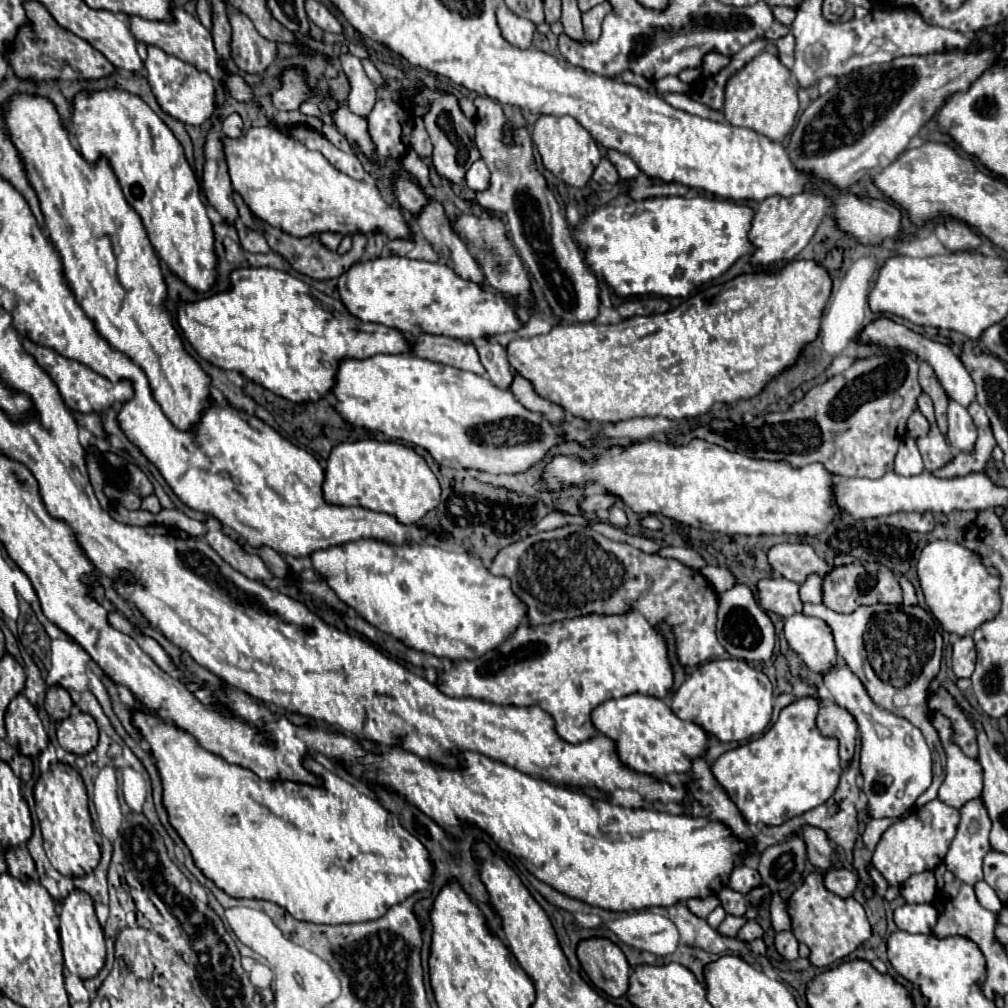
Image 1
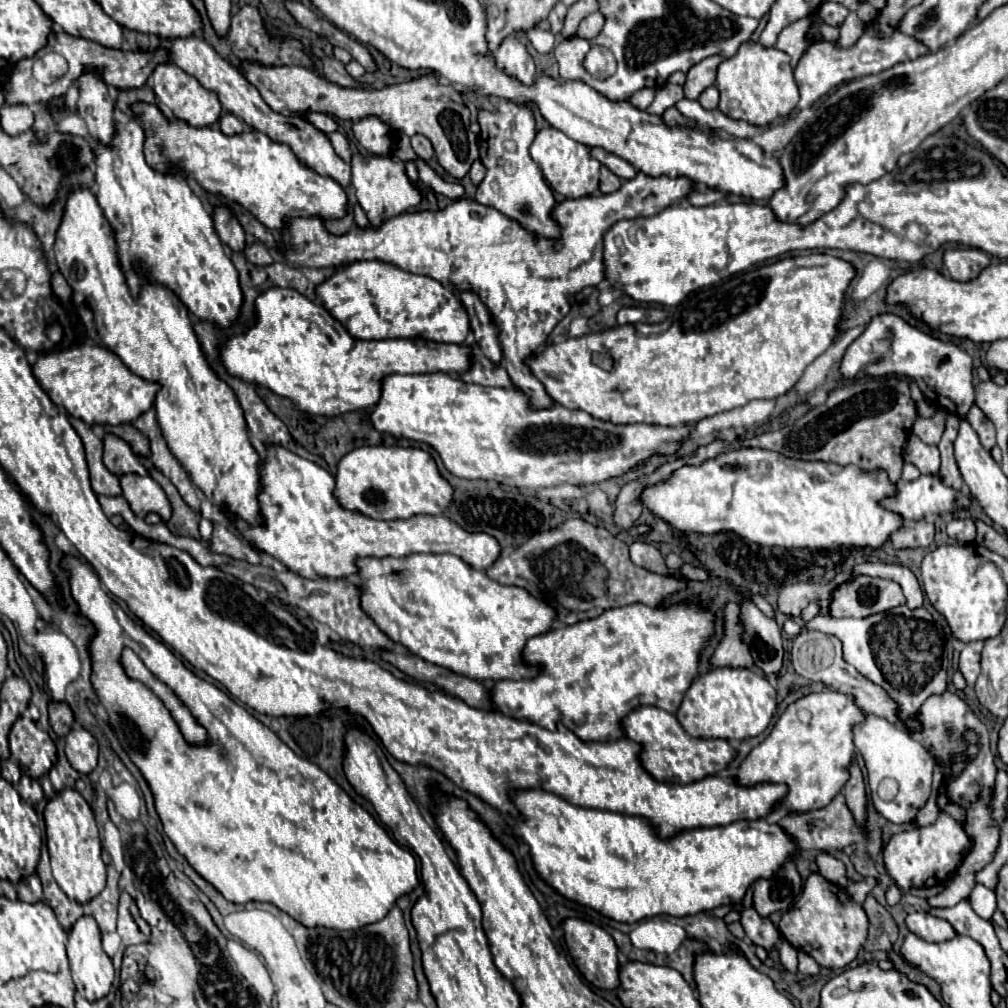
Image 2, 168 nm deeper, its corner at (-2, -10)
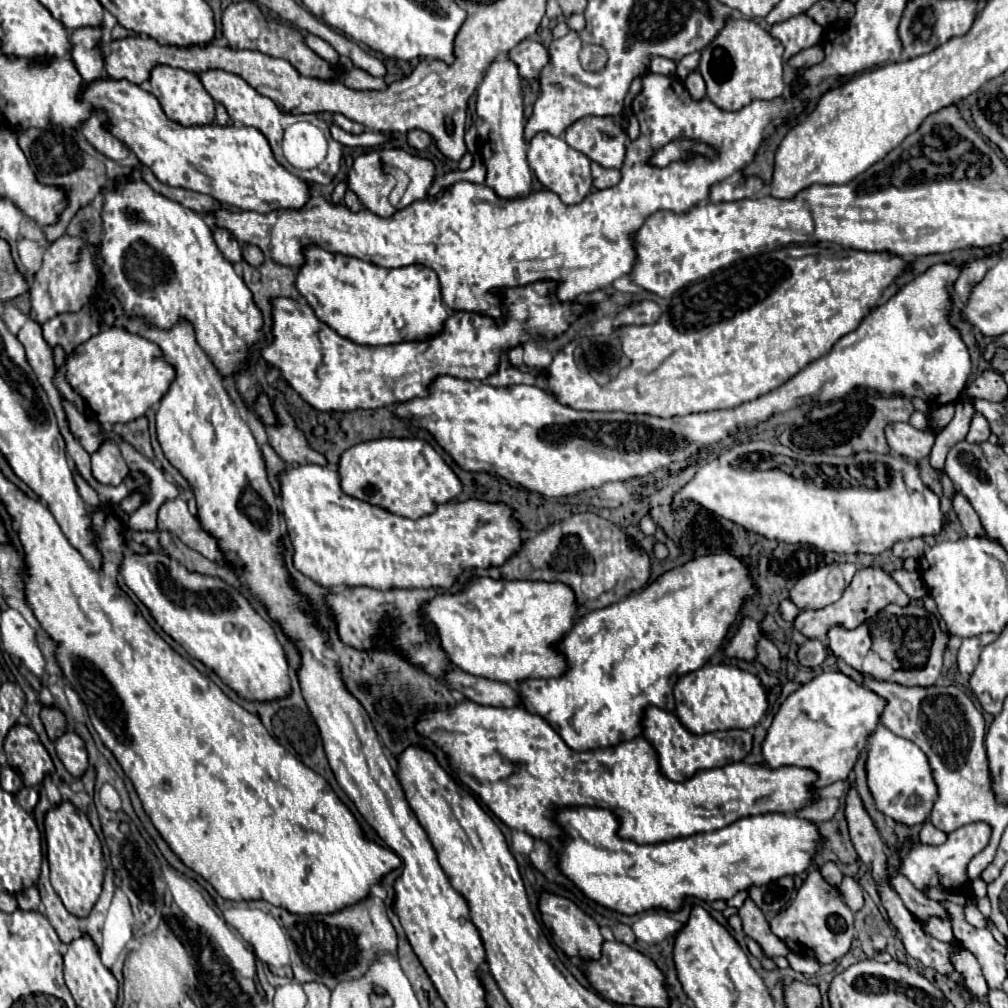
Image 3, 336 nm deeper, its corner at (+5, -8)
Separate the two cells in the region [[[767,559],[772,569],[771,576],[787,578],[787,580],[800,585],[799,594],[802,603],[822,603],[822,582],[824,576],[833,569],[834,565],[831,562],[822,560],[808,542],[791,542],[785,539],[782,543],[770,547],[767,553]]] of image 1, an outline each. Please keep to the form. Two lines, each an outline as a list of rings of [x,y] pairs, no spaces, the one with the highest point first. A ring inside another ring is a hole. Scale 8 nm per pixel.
[[[783,540],[770,547],[767,553],[771,576],[787,578],[789,581],[801,585],[809,574],[827,575],[834,565],[822,560],[808,542],[791,542]]]
[[[809,574],[805,582],[799,587],[800,600],[802,603],[822,603],[822,582],[824,577],[820,574]]]

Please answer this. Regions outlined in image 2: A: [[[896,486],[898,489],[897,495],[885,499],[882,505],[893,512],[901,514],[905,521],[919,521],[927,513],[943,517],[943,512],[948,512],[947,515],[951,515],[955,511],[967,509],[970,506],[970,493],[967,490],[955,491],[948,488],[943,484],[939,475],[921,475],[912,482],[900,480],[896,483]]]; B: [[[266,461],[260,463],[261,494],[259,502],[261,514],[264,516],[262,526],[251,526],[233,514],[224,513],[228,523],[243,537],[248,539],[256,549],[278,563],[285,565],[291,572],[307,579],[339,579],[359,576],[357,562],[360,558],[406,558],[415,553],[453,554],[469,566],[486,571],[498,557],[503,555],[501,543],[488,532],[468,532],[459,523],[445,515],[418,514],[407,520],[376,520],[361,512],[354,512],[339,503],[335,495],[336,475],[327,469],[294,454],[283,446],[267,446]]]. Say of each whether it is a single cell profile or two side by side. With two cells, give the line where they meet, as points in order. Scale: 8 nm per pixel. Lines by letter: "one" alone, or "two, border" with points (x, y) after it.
A: one
B: one

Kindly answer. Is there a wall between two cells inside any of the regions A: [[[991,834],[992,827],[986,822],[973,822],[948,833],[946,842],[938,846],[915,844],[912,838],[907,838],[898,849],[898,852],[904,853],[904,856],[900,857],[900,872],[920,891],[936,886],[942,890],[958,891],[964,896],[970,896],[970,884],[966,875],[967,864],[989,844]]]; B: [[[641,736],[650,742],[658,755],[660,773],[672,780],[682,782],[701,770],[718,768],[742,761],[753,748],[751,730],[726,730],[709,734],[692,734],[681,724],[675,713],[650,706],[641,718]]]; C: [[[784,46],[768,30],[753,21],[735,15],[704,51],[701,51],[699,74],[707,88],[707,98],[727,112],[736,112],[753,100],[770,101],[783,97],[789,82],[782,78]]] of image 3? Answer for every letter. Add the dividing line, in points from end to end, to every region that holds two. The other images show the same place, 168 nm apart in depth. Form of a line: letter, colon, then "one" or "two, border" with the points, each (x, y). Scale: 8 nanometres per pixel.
A: one
B: one
C: one

